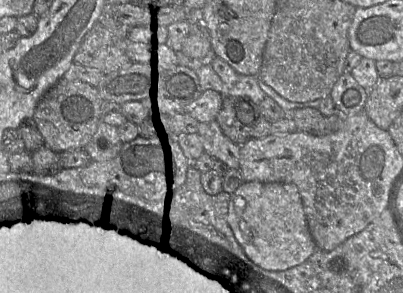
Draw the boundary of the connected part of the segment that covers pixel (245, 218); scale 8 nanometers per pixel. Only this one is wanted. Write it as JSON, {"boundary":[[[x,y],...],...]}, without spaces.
{"boundary":[[[243,181],[231,194],[228,223],[247,256],[264,269],[281,271],[297,266],[317,248],[299,189],[293,183]]]}

